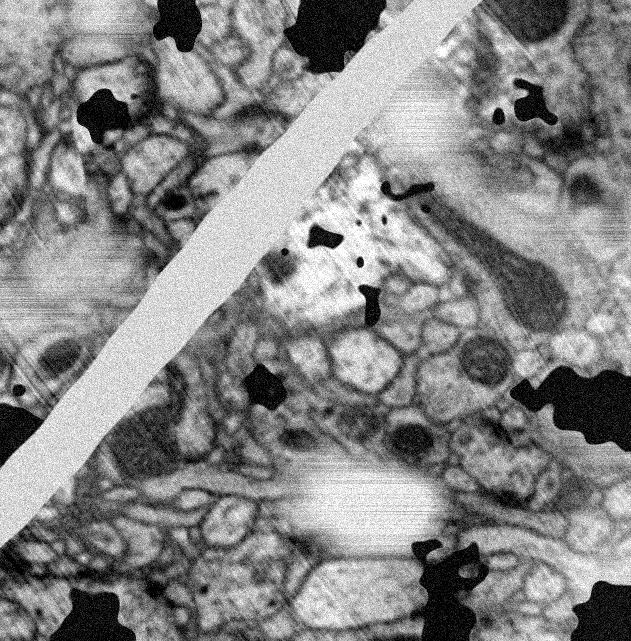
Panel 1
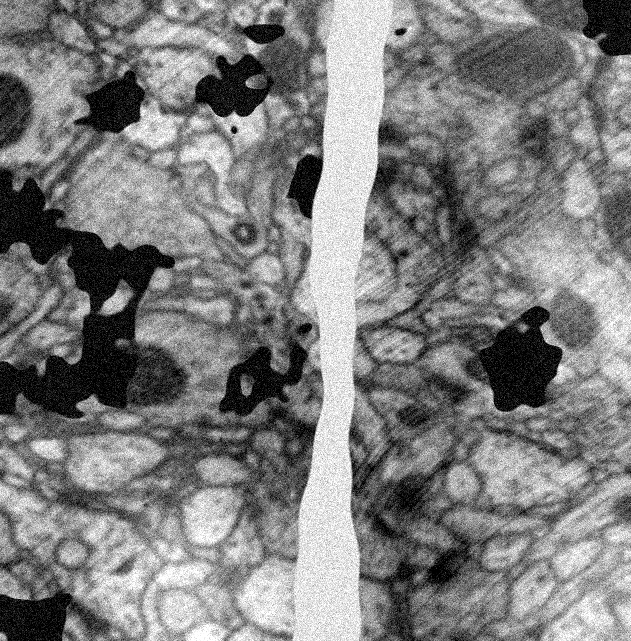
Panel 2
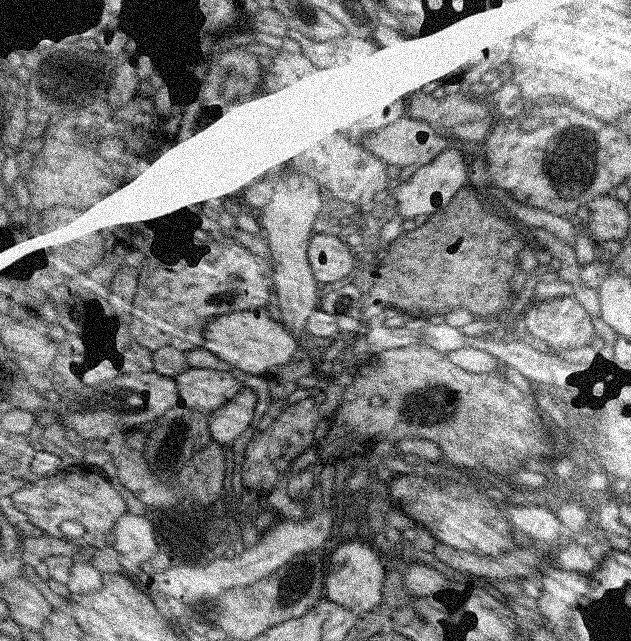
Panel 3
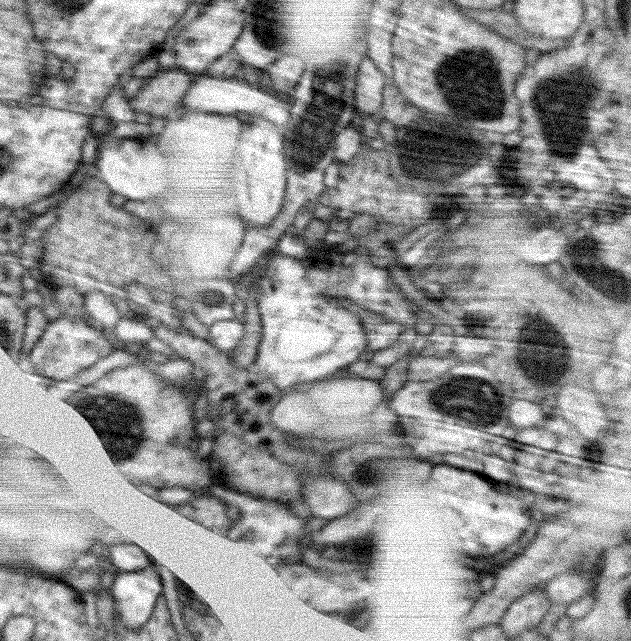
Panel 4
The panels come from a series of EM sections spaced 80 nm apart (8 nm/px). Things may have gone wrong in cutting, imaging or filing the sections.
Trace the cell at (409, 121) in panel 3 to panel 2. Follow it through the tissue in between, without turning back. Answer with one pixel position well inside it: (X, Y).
(158, 29)

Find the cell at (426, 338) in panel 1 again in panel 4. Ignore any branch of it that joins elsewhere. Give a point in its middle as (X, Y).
(422, 368)

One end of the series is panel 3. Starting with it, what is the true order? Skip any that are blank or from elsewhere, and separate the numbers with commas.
3, 2, 4, 1

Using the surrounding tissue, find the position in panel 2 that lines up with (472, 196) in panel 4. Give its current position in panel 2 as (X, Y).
(552, 118)

